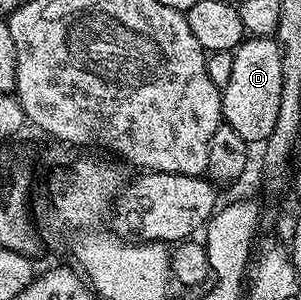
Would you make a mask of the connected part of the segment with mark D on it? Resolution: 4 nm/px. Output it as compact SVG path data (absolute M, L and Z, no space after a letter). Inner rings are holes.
M250 37L233 50L235 64L231 71L231 80L221 94L221 116L224 124L235 127L238 135L250 143L263 143L275 131L275 119L279 119L279 98L283 96L283 59L281 48L273 37Z

